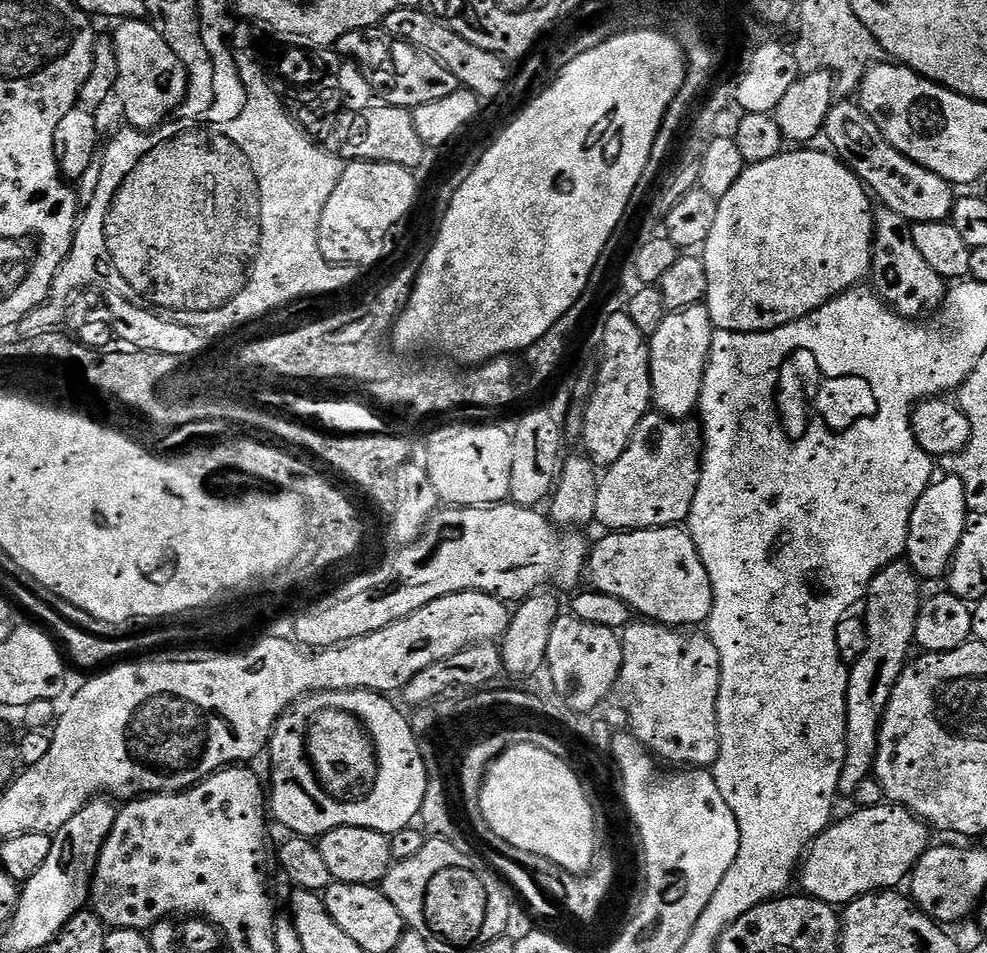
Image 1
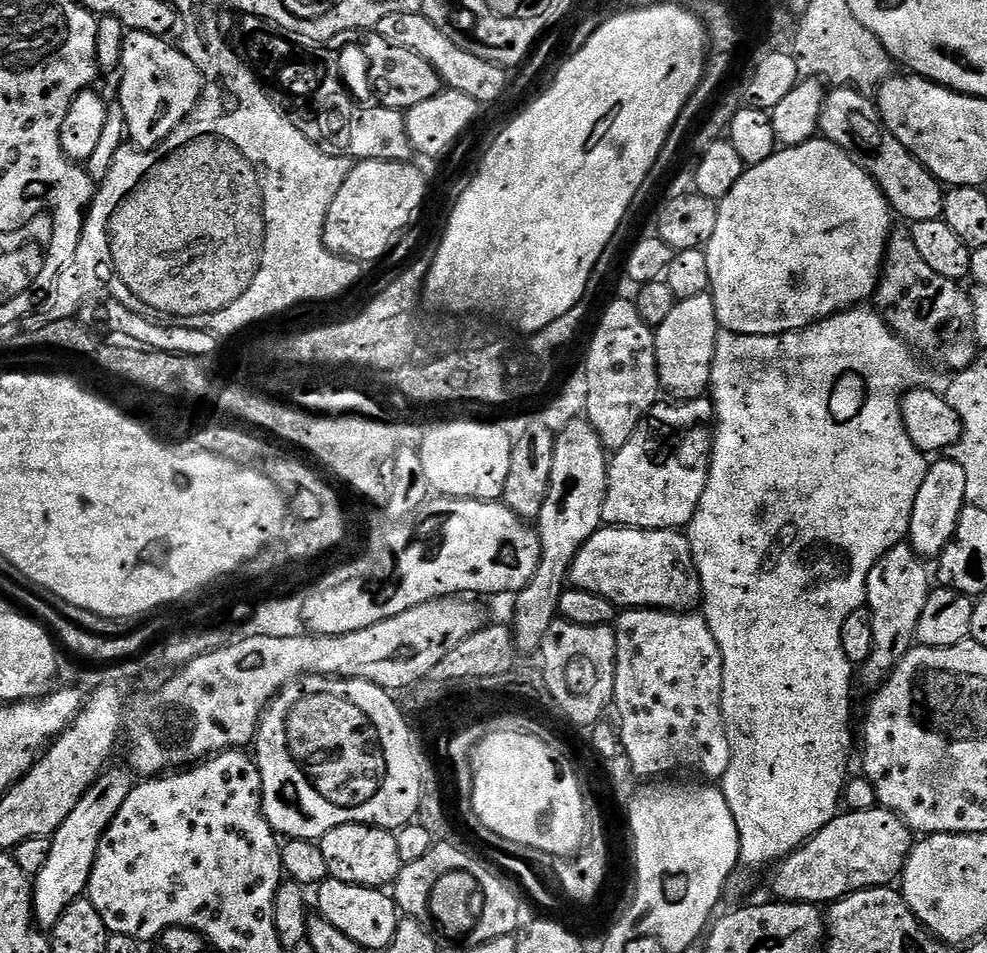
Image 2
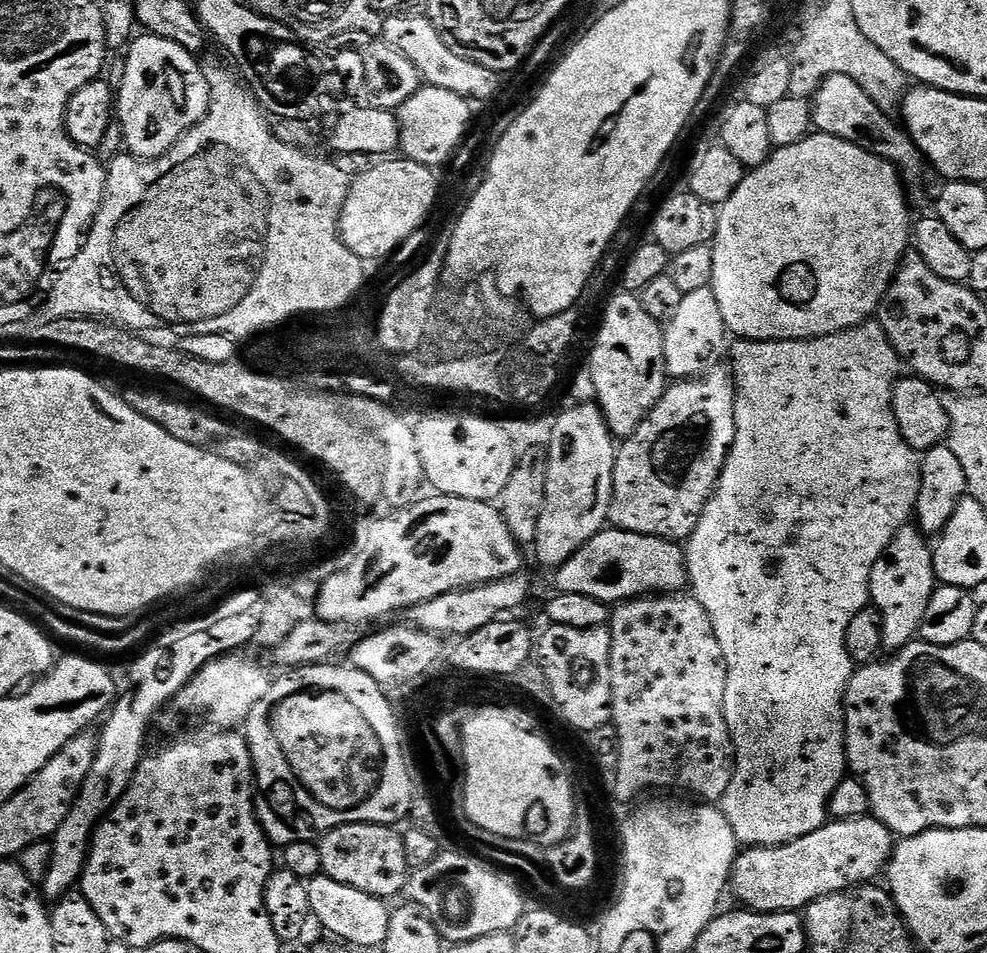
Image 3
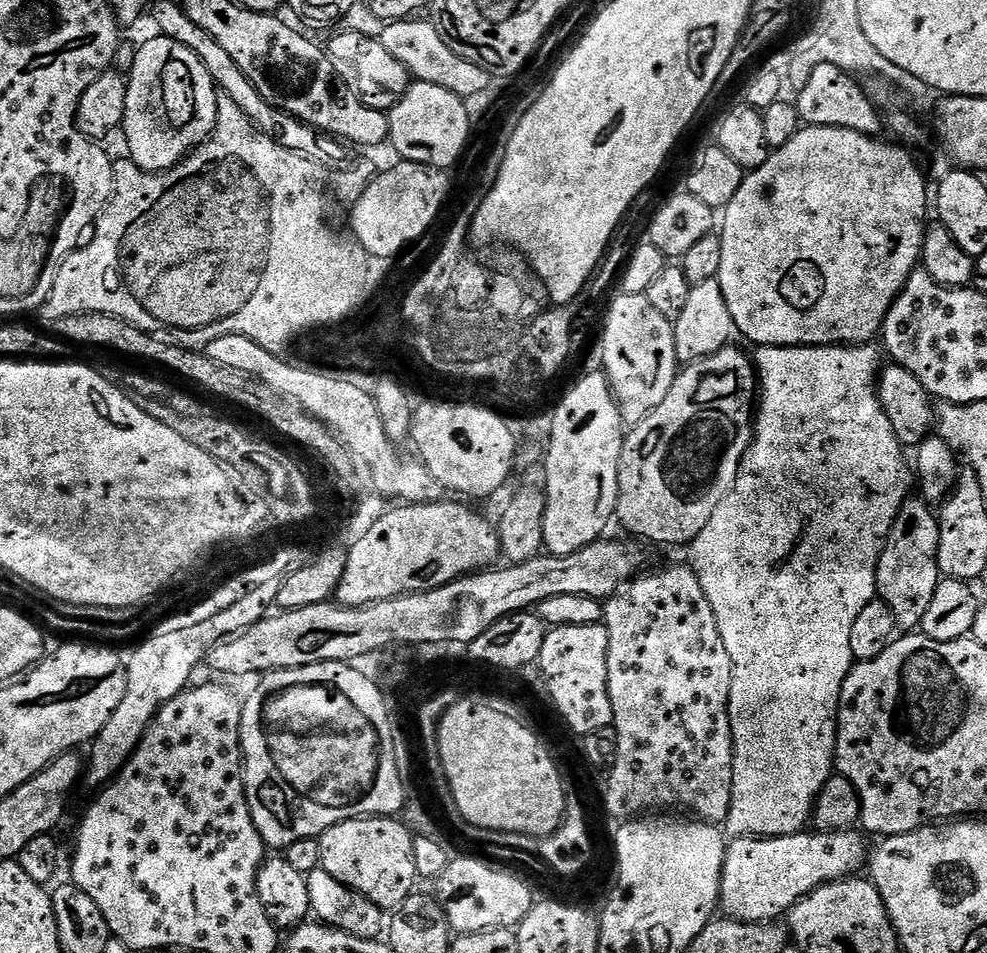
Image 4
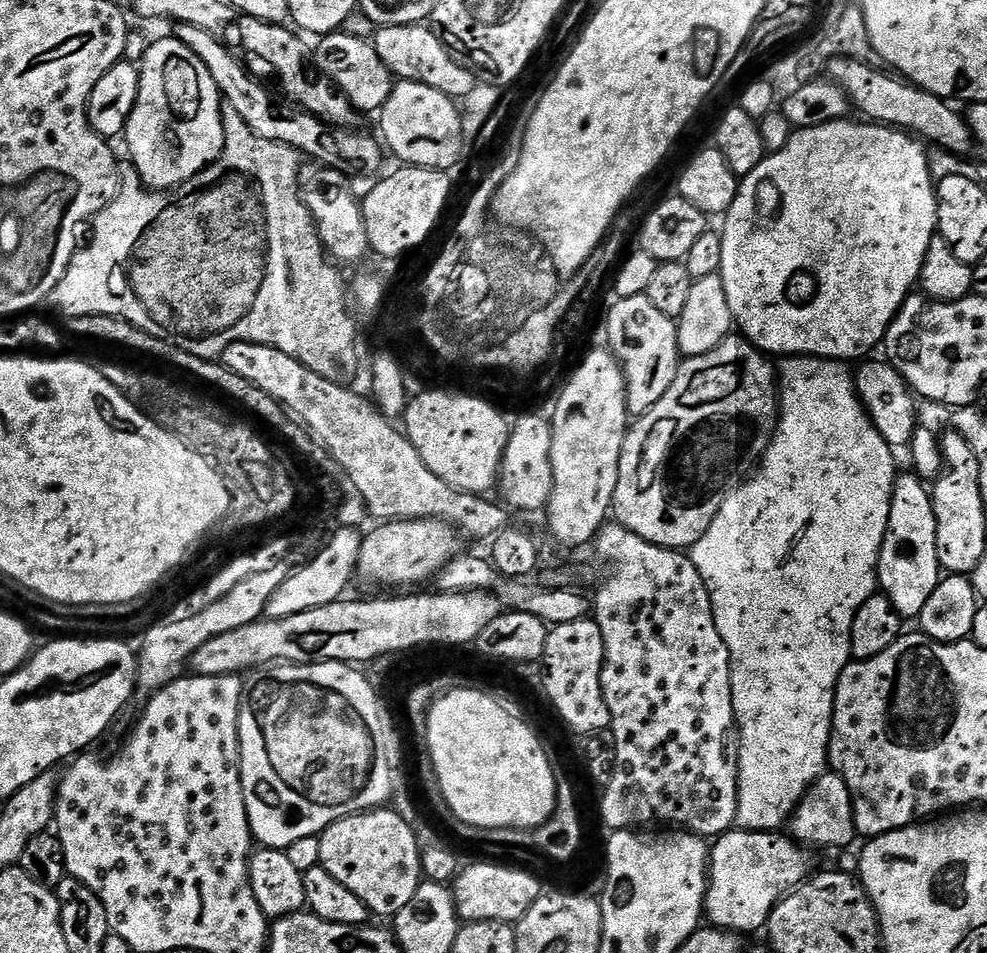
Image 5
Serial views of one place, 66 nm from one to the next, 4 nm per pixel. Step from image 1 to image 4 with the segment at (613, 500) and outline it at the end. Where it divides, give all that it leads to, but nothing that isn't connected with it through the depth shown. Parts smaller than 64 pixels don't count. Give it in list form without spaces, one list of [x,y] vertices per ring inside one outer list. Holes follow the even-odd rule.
[[[729,346],[705,360],[681,367],[670,394],[625,435],[618,470],[618,502],[615,519],[628,532],[652,544],[691,545],[702,526],[710,522],[710,514],[730,494],[738,478],[738,470],[754,435],[754,405],[758,400],[756,366],[751,355]]]

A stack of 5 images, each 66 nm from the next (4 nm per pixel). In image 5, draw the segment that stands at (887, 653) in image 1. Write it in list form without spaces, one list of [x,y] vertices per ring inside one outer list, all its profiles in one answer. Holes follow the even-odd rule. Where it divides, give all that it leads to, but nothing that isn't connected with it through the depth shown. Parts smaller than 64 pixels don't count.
[[[897,475],[890,502],[888,529],[882,542],[880,560],[876,564],[878,588],[888,597],[901,617],[919,617],[922,606],[930,602],[930,594],[942,579],[938,558],[938,522],[934,518],[932,493],[919,475]]]

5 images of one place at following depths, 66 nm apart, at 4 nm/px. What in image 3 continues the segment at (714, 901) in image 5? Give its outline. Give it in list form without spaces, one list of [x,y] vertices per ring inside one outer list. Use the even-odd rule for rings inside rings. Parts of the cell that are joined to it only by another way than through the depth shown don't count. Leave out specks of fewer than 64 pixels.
[[[869,814],[867,816],[859,816],[853,820],[832,820],[827,824],[823,824],[818,830],[814,830],[814,834],[806,834],[802,838],[798,838],[794,842],[786,842],[782,846],[770,846],[769,848],[749,848],[745,847],[739,853],[732,867],[732,874],[730,877],[730,892],[733,892],[738,899],[741,900],[745,909],[754,912],[800,912],[801,910],[813,904],[818,898],[829,896],[830,894],[838,894],[839,892],[846,892],[849,888],[858,888],[861,886],[868,886],[873,883],[872,880],[876,875],[883,873],[887,869],[888,862],[892,858],[892,850],[894,847],[894,837],[892,831],[886,827],[882,822],[878,822],[875,816]]]

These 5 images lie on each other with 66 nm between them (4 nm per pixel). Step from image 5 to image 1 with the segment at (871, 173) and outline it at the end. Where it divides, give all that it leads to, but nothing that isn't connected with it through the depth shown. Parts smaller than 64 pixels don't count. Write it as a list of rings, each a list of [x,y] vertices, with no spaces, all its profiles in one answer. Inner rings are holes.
[[[785,150],[779,156],[770,158],[761,164],[749,164],[744,169],[744,173],[738,178],[738,182],[734,182],[734,186],[730,186],[730,190],[726,190],[726,194],[719,197],[720,205],[718,206],[718,219],[714,222],[714,230],[710,230],[710,238],[706,238],[706,242],[702,245],[702,255],[704,257],[704,265],[706,266],[706,282],[708,283],[708,295],[706,297],[706,307],[713,325],[721,332],[769,332],[775,328],[786,326],[790,322],[794,322],[798,318],[802,318],[806,314],[810,314],[814,310],[818,310],[826,302],[830,302],[835,296],[840,296],[843,292],[851,292],[853,288],[863,285],[869,279],[872,271],[872,235],[876,232],[876,221],[874,219],[874,200],[864,184],[857,178],[852,169],[840,159],[839,156],[831,151],[825,152],[804,152],[808,150]]]

